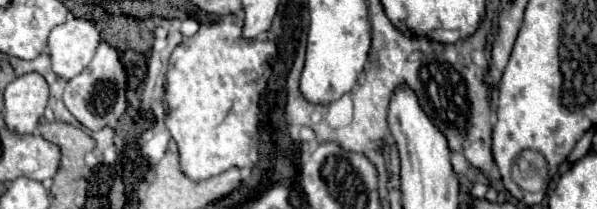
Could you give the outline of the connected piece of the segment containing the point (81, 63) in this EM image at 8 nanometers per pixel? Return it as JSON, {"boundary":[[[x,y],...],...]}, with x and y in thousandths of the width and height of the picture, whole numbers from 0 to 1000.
{"boundary":[[[114,81],[104,120],[90,129],[80,187],[87,330],[104,378],[127,368],[157,273],[168,201],[168,158],[154,100]]]}

